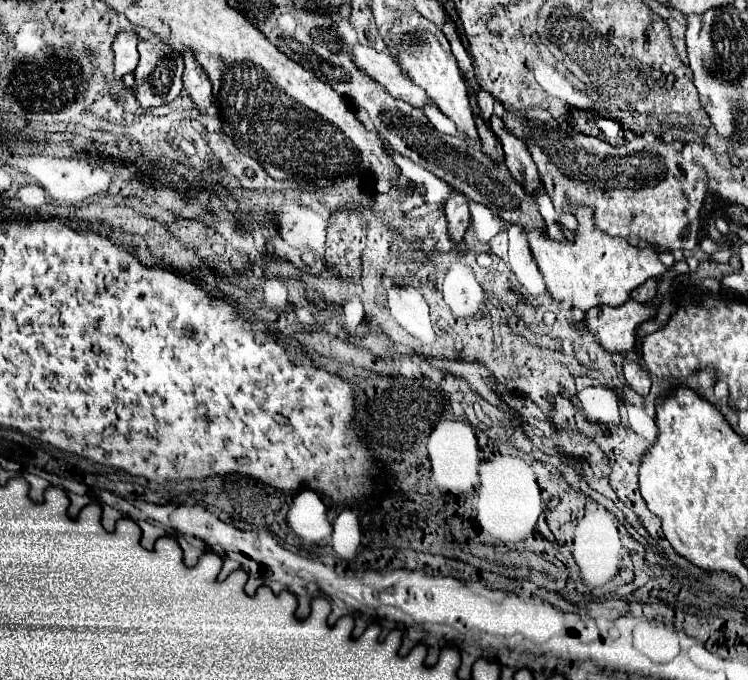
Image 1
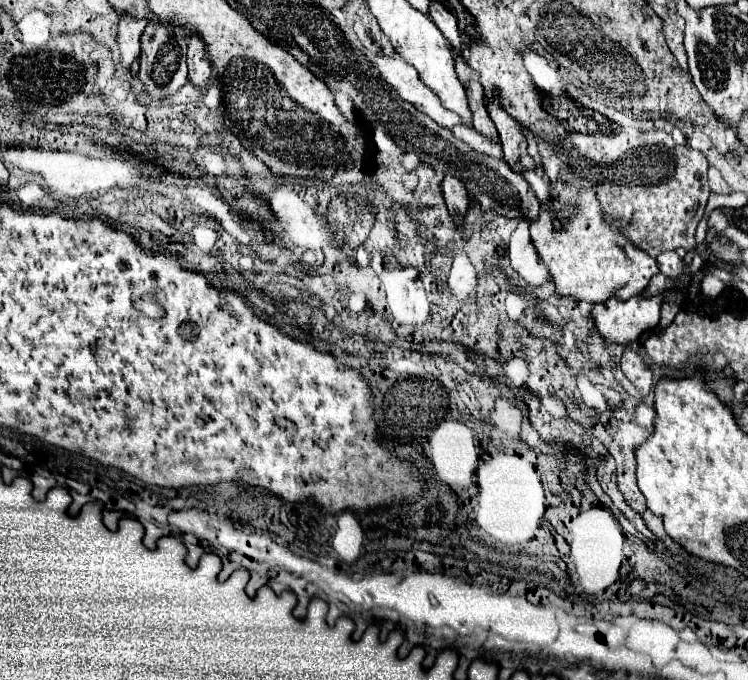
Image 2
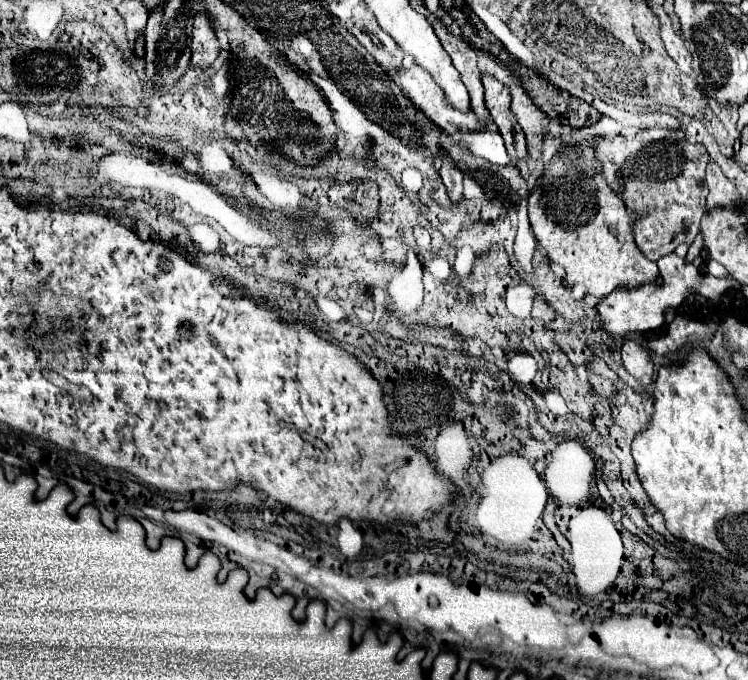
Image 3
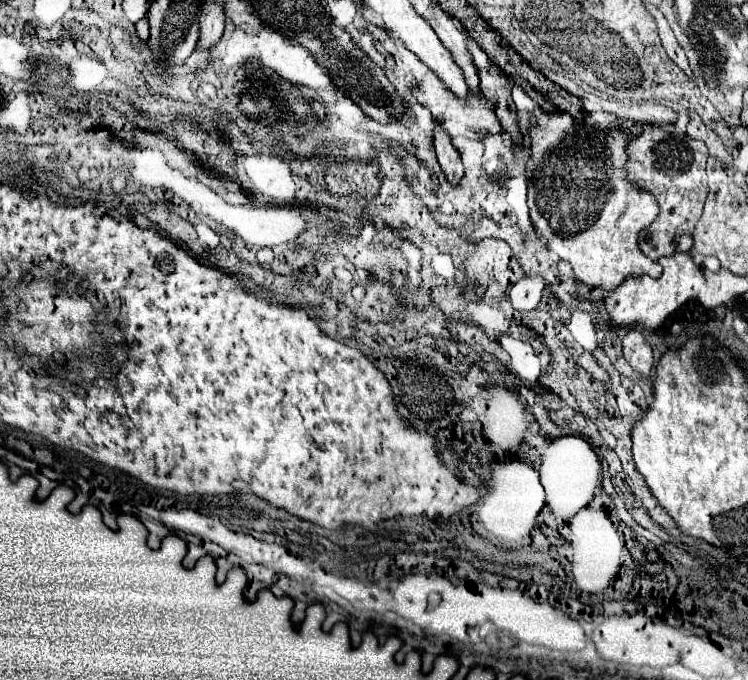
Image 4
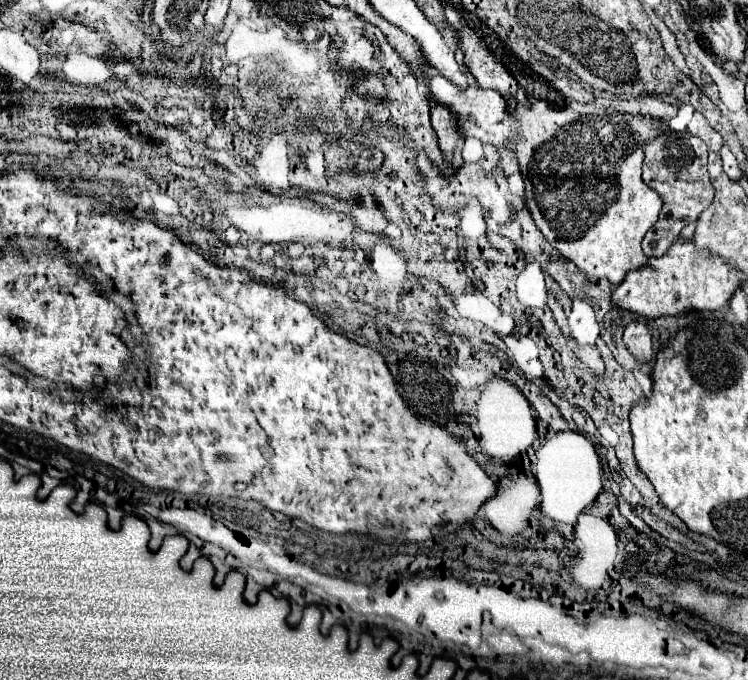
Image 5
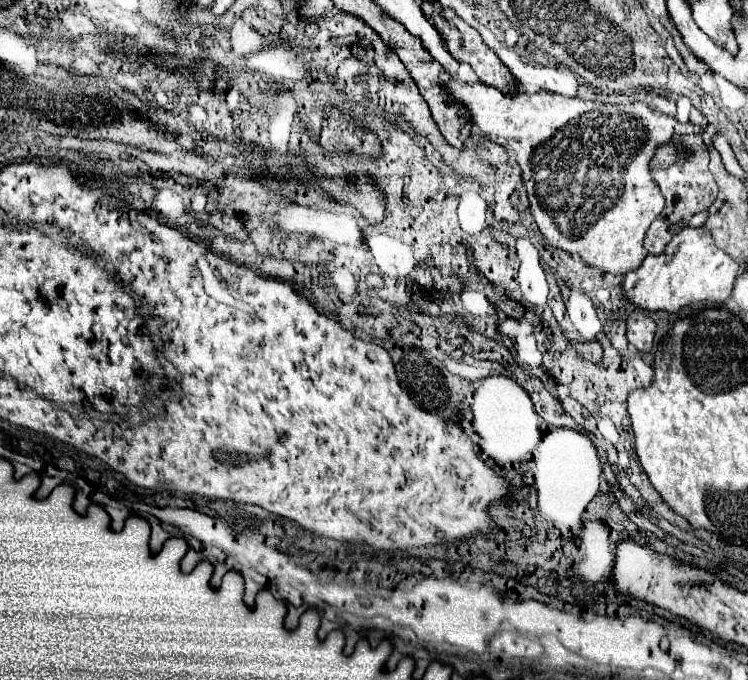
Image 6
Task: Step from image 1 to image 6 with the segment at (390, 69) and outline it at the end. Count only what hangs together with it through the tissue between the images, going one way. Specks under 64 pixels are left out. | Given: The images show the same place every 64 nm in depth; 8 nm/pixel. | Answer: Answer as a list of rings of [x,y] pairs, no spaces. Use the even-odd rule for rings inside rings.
[[[448,78],[444,82],[444,90],[448,96],[452,96],[454,100],[458,100],[468,112],[470,112],[470,122],[472,122],[472,128],[484,136],[486,140],[494,142],[494,144],[500,144],[504,150],[508,150],[510,156],[516,158],[518,166],[522,168],[522,180],[524,180],[524,186],[526,186],[526,192],[528,192],[528,200],[530,200],[530,210],[532,210],[532,216],[540,228],[540,232],[544,236],[548,236],[548,242],[554,244],[556,248],[562,248],[570,254],[578,254],[582,258],[584,264],[588,266],[594,266],[594,268],[600,268],[604,274],[614,274],[614,276],[620,276],[620,274],[626,274],[630,270],[636,270],[642,260],[648,256],[642,248],[642,240],[644,240],[644,234],[646,230],[650,228],[650,224],[656,220],[656,216],[662,212],[664,208],[664,196],[662,192],[656,188],[656,184],[652,182],[650,178],[650,172],[648,172],[648,162],[652,158],[652,152],[656,150],[658,144],[664,144],[668,142],[674,132],[676,134],[698,134],[698,126],[692,126],[692,124],[678,124],[672,116],[664,116],[664,114],[658,114],[654,110],[650,110],[644,102],[634,102],[634,104],[602,104],[602,102],[590,102],[590,100],[580,100],[580,98],[566,98],[566,96],[560,96],[560,94],[550,94],[550,92],[540,92],[540,94],[516,94],[516,96],[506,96],[502,94],[498,88],[492,88],[492,86],[486,86],[486,84],[480,84],[480,82],[474,82],[474,84],[468,84],[460,78]]]

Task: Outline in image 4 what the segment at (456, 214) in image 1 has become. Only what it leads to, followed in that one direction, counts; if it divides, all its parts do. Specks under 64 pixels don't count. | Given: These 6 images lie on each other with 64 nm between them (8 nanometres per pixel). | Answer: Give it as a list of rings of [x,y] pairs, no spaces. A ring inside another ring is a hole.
[[[436,124],[436,132],[434,132],[434,146],[436,146],[436,156],[442,166],[442,172],[446,174],[446,180],[452,186],[458,186],[460,178],[464,174],[464,166],[462,166],[458,150],[452,146],[450,138],[442,132],[442,128],[438,124]]]

